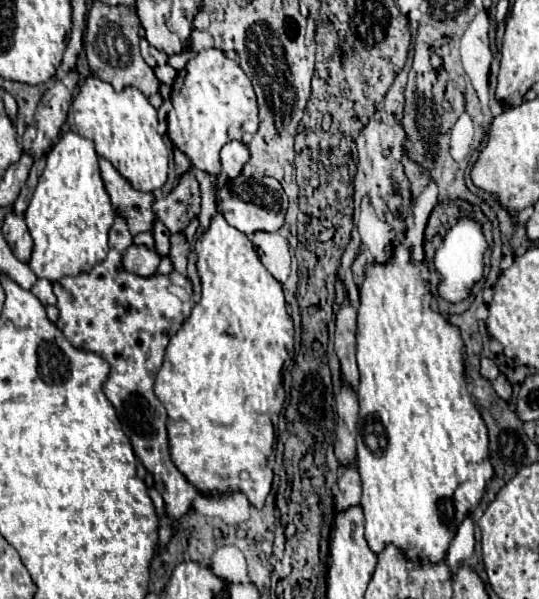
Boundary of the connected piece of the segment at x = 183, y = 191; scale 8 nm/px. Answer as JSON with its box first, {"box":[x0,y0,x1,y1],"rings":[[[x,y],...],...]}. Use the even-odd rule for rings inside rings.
{"box":[153,169,201,233],"rings":[[[189,169],[181,175],[179,185],[165,199],[155,199],[153,213],[155,221],[161,221],[169,233],[181,233],[199,215],[199,207],[201,189],[193,169]]]}

